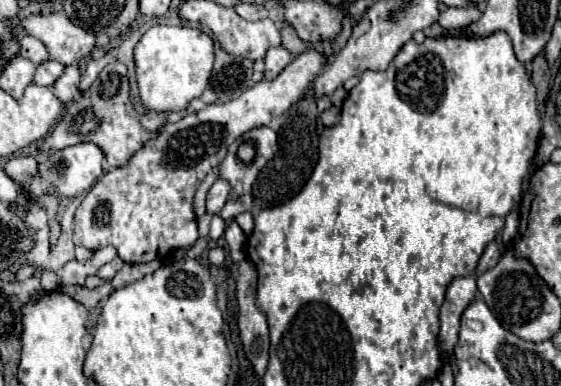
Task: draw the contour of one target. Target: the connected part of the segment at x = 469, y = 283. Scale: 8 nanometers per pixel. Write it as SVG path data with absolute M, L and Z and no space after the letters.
M463 276L463 278L453 278L453 282L447 288L445 302L439 312L441 320L441 332L439 332L439 342L445 352L453 352L458 341L459 318L463 310L469 306L469 302L477 294L477 284L473 276Z

